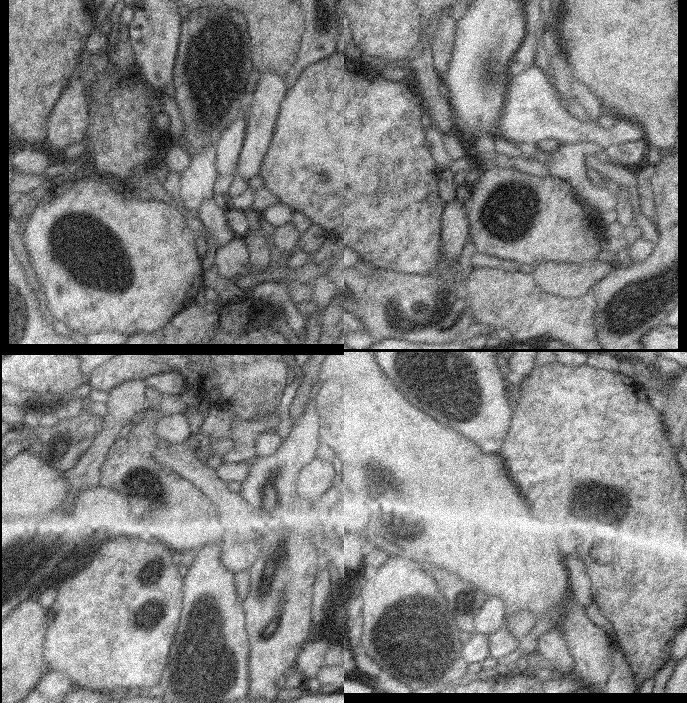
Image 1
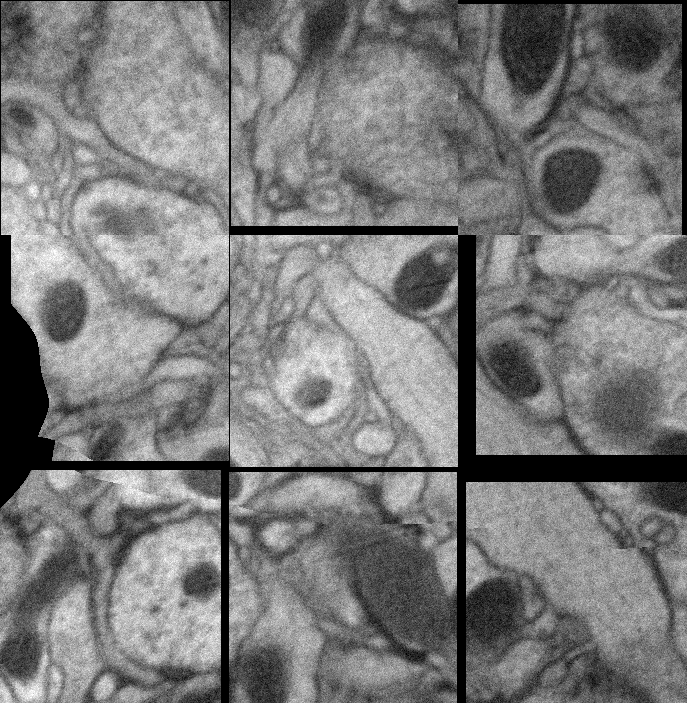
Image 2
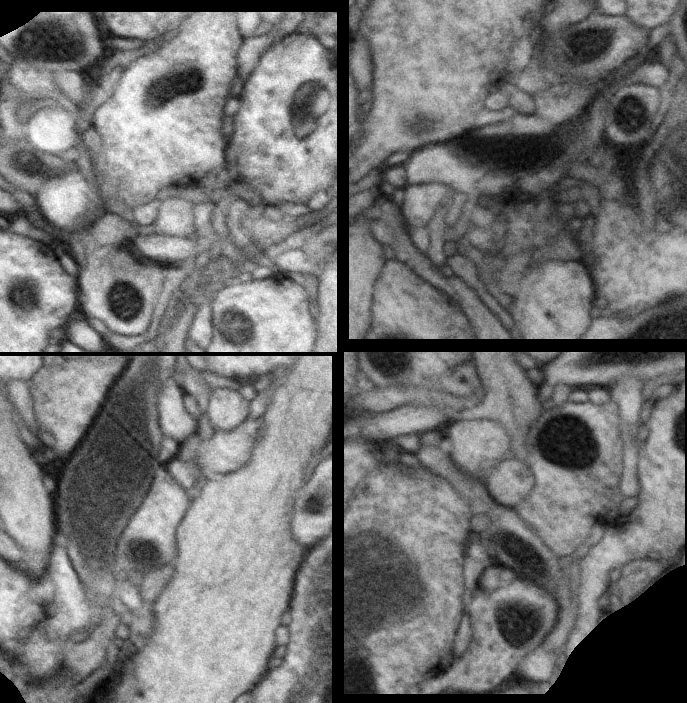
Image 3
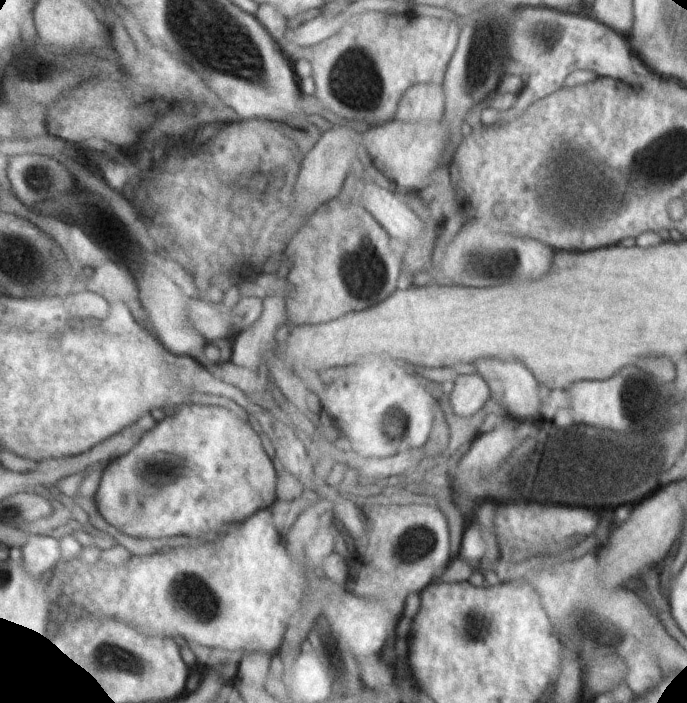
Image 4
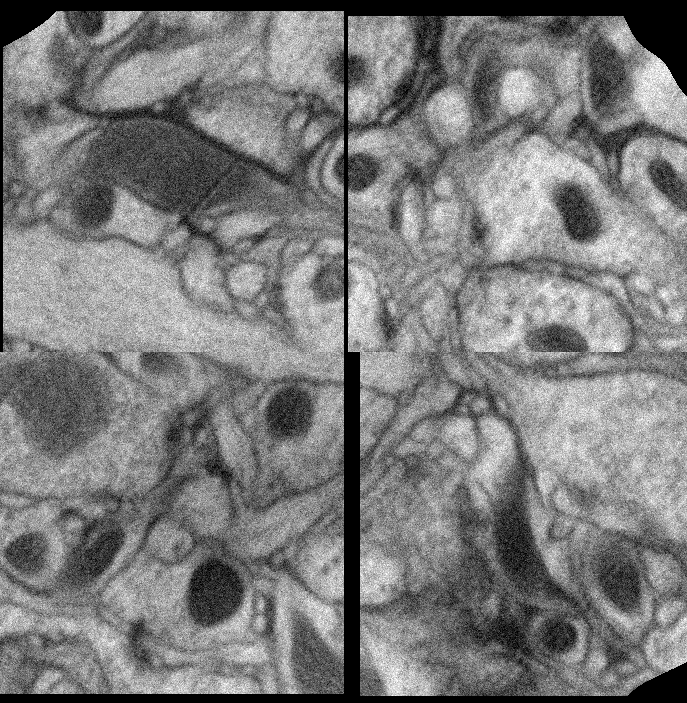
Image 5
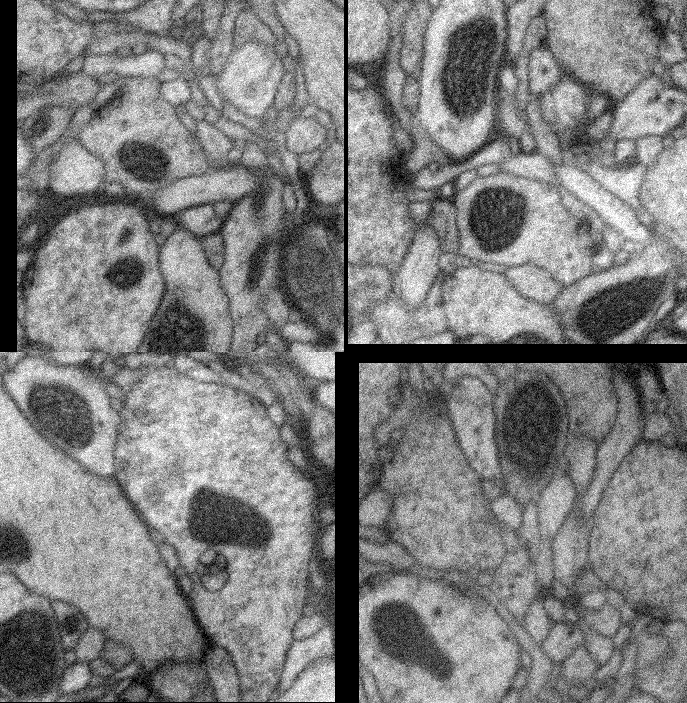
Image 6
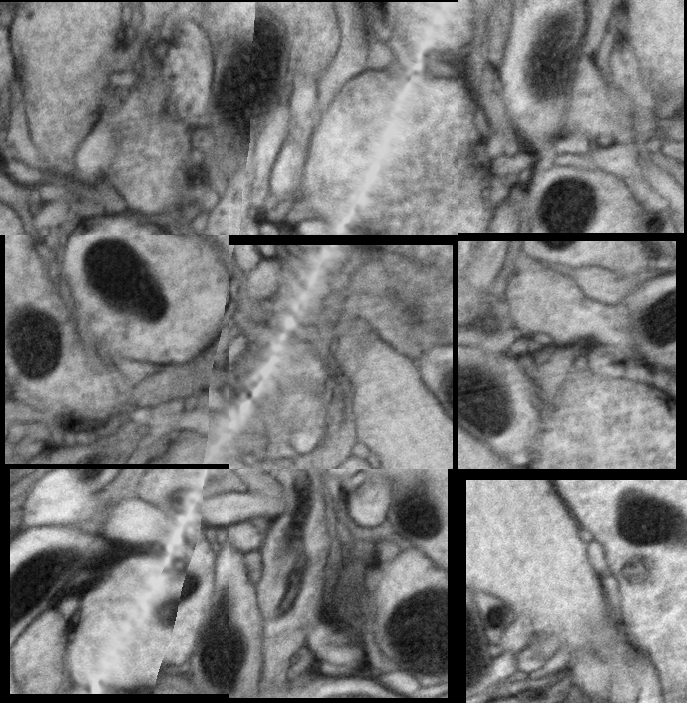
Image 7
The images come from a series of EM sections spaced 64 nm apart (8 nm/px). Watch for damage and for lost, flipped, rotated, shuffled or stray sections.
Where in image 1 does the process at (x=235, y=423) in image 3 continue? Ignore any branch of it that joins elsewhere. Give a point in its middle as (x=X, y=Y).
(x=317, y=478)

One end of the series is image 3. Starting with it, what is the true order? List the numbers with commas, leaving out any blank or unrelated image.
3, 5, 4, 2, 6, 7, 1

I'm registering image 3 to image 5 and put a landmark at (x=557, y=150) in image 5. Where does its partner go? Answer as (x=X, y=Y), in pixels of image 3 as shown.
(x=113, y=98)

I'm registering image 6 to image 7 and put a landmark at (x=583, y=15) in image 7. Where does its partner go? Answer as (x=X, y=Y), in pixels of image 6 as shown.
(x=501, y=24)

